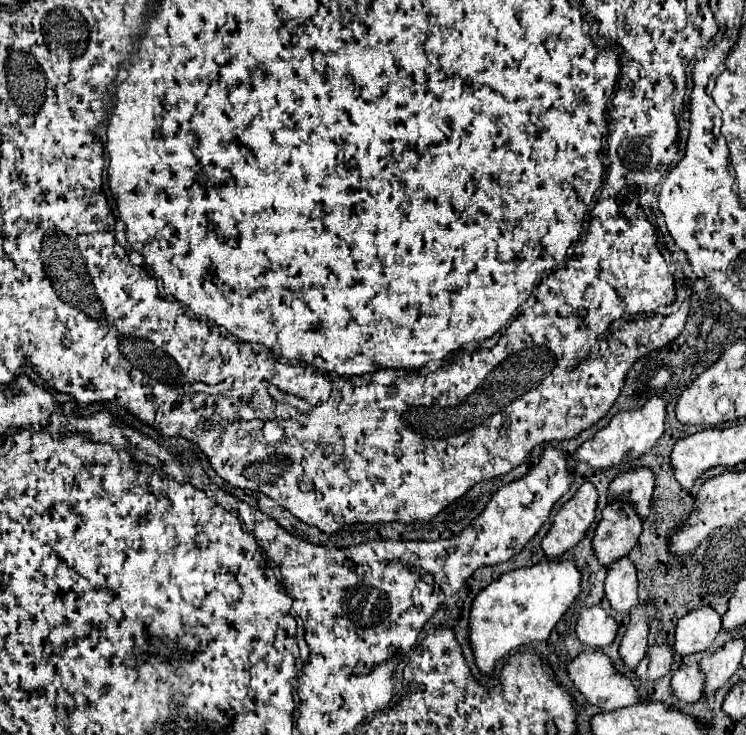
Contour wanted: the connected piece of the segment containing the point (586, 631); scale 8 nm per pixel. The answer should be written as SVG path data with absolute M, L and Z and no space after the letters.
M600 606L582 608L576 620L576 636L584 646L604 648L616 638L618 624Z

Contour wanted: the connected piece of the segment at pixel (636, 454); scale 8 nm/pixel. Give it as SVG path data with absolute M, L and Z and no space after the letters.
M654 396L650 398L644 408L630 410L630 412L618 412L608 426L598 430L594 438L586 440L574 454L578 462L588 464L590 468L612 468L620 466L626 460L638 460L642 454L646 454L654 442L664 432L664 418L666 418L666 404L662 398Z

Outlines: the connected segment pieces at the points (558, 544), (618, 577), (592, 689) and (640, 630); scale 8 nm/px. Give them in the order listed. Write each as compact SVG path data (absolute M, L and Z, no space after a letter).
M584 482L578 492L558 510L548 534L542 540L542 550L550 560L560 558L584 538L596 516L596 502L596 488L590 482Z
M620 558L610 566L606 576L606 598L620 614L630 614L632 608L638 606L636 568L628 558Z
M598 650L596 652L584 652L584 654L576 656L568 664L568 678L584 694L584 698L590 704L598 706L602 712L612 712L612 710L630 706L634 702L640 702L640 696L638 696L636 688L630 684L630 680L626 680L622 674L618 674L616 668L612 666L610 658Z
M638 606L634 608L634 612L630 614L630 624L626 628L626 634L620 642L620 658L624 660L624 664L628 668L636 668L640 664L640 660L646 656L648 644L646 644L646 636L648 636L648 622L654 616L654 608L652 606Z

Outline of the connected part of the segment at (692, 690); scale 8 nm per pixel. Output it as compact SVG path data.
M688 660L672 676L672 696L680 702L694 704L702 696L702 676L698 676L698 662Z

